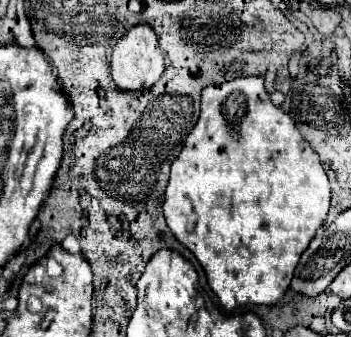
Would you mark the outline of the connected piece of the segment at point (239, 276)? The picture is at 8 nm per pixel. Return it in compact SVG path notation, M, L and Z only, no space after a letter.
M238 77L208 85L202 91L198 123L182 149L170 167L164 199L166 225L200 261L224 309L236 309L246 303L276 305L290 287L300 255L328 215L330 183L320 157L302 139L292 117L272 105L262 77Z

